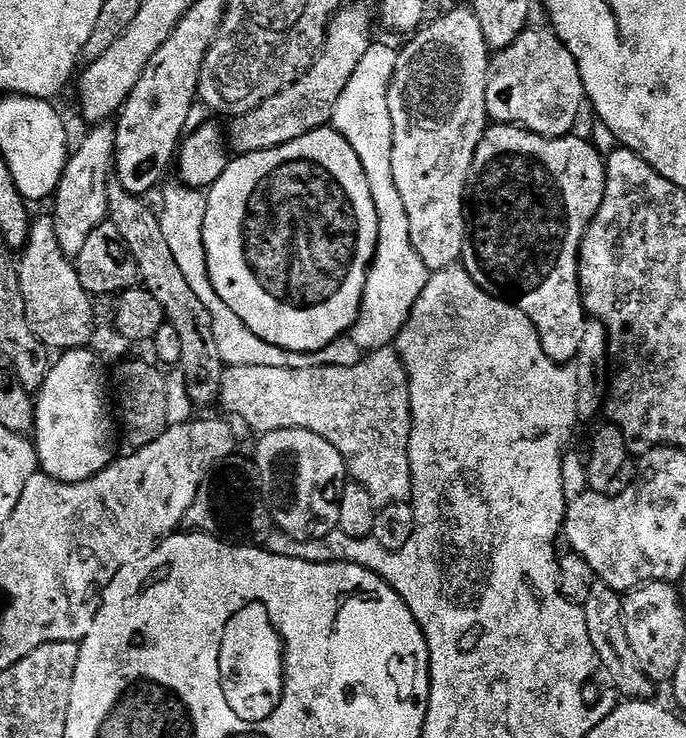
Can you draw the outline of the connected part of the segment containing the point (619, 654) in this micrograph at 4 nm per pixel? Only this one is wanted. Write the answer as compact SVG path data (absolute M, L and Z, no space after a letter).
M597 581L587 600L582 604L584 617L590 630L591 641L594 642L595 652L601 667L608 672L615 686L627 699L651 699L656 688L655 683L638 666L634 658L633 647L630 646L629 635L624 624L623 595L616 592L608 583Z

